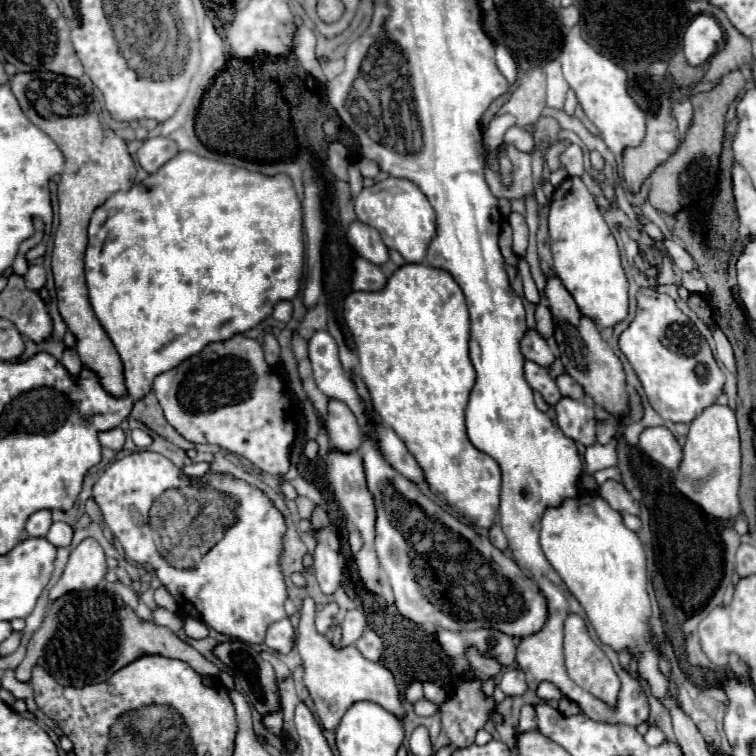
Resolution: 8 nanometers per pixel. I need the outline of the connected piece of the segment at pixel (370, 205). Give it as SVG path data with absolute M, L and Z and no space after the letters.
M386 178L376 182L370 188L362 188L358 198L354 200L356 218L372 228L376 228L386 246L396 248L406 262L422 262L430 240L436 234L434 210L422 190L408 182L406 178Z

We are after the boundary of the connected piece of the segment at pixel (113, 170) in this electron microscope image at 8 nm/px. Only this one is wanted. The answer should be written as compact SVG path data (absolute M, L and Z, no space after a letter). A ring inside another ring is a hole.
M30 72L12 76L10 88L18 98L20 108L28 116L28 120L36 124L42 132L46 132L66 158L66 168L58 184L60 226L54 238L54 252L52 252L52 274L58 290L60 314L66 320L68 330L78 338L76 352L82 364L98 376L100 386L108 394L124 398L126 384L124 384L122 360L116 348L112 346L108 334L100 326L88 300L88 288L84 280L84 252L88 244L86 230L92 212L100 204L104 204L114 192L128 190L134 184L136 178L134 160L126 150L126 142L118 138L114 130L100 120L102 116L100 102L82 80L74 80L52 72ZM42 116L58 116L58 118L42 118Z

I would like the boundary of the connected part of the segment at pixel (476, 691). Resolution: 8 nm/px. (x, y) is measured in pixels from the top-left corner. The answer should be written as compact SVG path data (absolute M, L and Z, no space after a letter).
M460 680L456 682L454 694L440 706L442 728L454 748L474 744L474 736L490 720L496 702L492 696L482 692L482 680Z

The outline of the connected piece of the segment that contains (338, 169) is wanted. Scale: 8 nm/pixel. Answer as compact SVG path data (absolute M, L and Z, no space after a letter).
M330 142L326 148L326 166L330 168L330 172L340 178L340 180L348 180L346 168L348 168L348 148L342 142Z

